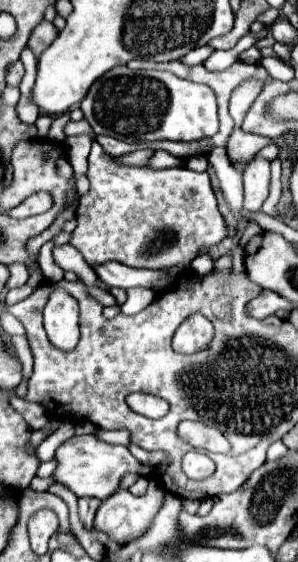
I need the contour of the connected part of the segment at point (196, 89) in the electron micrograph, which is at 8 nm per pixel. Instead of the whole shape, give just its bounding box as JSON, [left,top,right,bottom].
[81,67,219,143]

